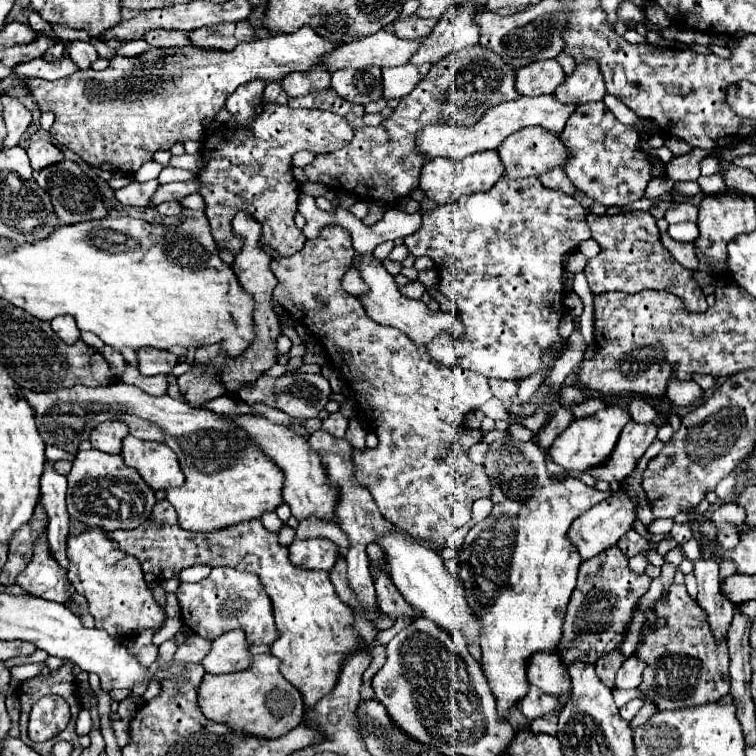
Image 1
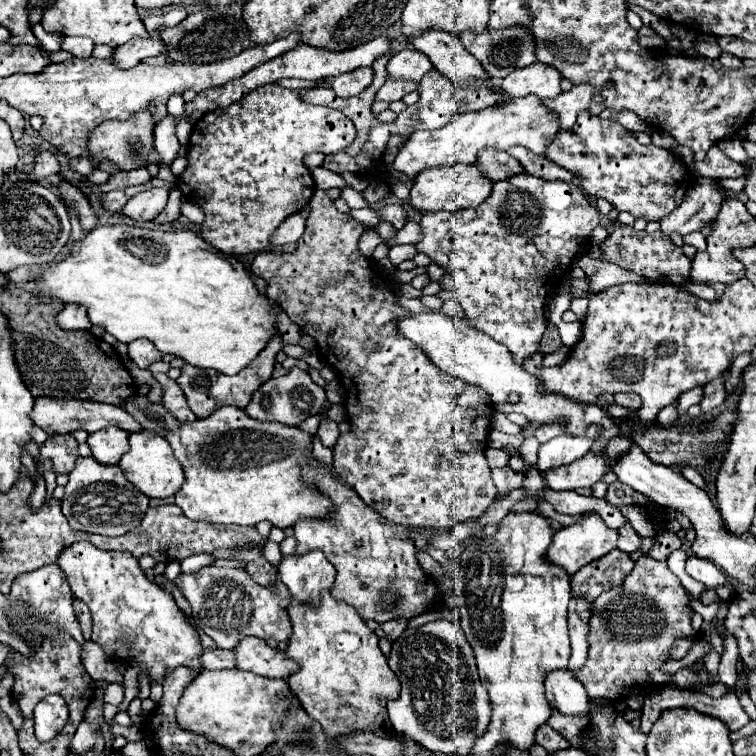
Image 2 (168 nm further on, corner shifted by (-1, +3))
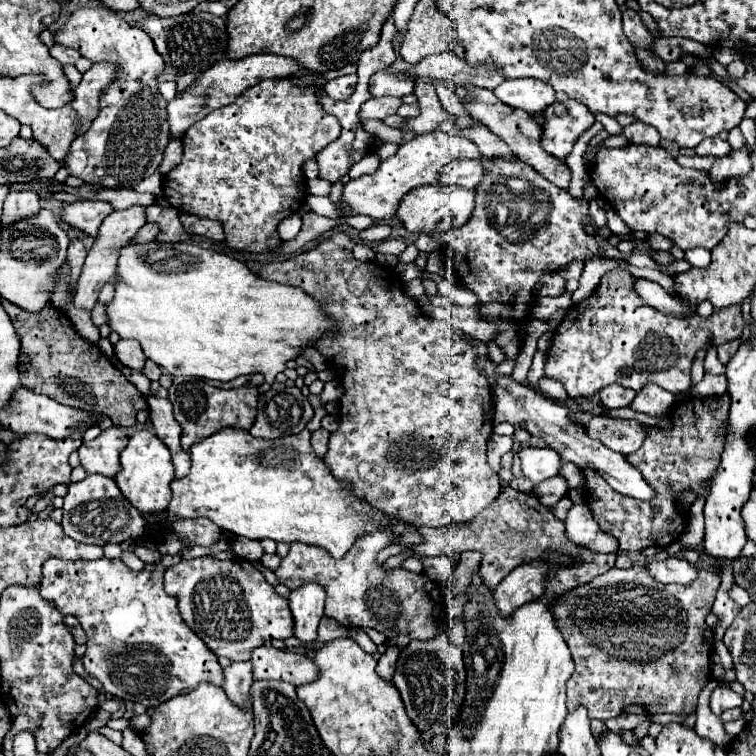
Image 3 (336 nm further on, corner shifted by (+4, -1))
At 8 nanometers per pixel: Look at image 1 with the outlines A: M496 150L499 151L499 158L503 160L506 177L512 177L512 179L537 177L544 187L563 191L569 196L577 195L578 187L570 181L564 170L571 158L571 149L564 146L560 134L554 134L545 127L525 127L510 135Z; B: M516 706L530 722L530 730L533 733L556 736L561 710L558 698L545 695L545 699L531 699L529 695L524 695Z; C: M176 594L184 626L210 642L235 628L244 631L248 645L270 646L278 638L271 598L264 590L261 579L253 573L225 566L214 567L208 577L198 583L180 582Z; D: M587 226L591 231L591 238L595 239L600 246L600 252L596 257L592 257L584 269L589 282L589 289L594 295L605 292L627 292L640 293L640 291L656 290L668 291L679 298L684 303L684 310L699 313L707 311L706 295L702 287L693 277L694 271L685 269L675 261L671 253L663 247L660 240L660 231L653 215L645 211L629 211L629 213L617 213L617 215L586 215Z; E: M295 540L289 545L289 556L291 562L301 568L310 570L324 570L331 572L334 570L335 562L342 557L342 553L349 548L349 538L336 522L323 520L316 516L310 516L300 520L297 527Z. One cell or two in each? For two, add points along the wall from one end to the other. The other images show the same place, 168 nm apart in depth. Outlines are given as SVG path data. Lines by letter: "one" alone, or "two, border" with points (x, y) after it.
A: two, border (563, 168), (555, 167), (537, 177)
B: two, border (560, 708), (556, 707), (529, 721)
C: one
D: one
E: two, border (295, 538), (324, 536), (331, 540), (341, 553)

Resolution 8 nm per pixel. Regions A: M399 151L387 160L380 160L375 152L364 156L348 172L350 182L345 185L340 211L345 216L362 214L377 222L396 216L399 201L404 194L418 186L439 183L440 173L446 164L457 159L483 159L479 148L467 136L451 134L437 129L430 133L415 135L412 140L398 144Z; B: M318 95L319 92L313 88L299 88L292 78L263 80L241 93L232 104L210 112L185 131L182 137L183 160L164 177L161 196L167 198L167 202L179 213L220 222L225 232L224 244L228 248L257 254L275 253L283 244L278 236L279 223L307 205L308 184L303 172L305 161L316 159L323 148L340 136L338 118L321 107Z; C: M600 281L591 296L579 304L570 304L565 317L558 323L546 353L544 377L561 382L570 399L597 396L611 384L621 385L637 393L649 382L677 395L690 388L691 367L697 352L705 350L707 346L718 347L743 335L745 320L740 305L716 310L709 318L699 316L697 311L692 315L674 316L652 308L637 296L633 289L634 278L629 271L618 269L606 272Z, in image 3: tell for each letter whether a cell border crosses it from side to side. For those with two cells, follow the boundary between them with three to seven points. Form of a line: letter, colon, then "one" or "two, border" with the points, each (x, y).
A: two, border (382, 161), (371, 173), (350, 180)
B: one
C: one

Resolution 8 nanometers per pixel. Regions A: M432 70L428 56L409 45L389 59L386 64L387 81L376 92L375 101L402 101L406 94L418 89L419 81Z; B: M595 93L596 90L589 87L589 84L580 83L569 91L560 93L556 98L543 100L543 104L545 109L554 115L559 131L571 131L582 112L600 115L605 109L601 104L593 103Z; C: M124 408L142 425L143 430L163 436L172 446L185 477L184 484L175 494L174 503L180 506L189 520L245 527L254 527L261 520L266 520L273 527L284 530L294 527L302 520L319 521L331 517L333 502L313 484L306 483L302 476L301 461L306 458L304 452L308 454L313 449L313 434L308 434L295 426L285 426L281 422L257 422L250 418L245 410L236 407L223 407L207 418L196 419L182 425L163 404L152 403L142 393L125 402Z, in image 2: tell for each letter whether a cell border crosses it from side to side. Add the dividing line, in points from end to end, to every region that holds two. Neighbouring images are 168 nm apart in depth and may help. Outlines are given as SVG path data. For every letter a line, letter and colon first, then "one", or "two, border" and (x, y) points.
A: two, border (387, 80), (408, 79), (417, 84)
B: one
C: one

